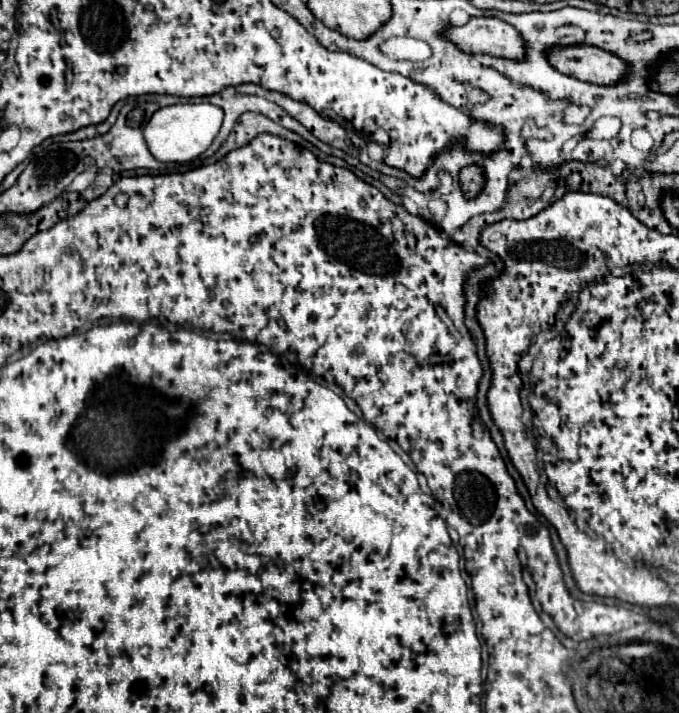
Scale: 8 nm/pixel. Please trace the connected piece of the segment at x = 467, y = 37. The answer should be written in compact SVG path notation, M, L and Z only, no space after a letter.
M472 17L462 27L450 27L446 41L468 55L486 53L506 59L520 59L524 55L524 43L516 29L496 17Z

